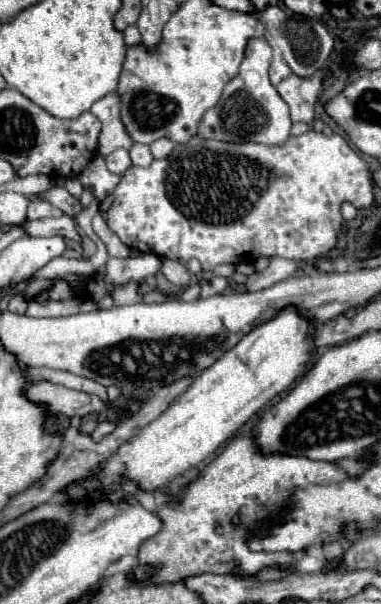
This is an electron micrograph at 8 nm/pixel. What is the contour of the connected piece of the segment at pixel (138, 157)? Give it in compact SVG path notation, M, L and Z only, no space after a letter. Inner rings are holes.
M132 144L130 158L132 158L134 166L148 166L154 160L150 154L150 148L146 144Z

